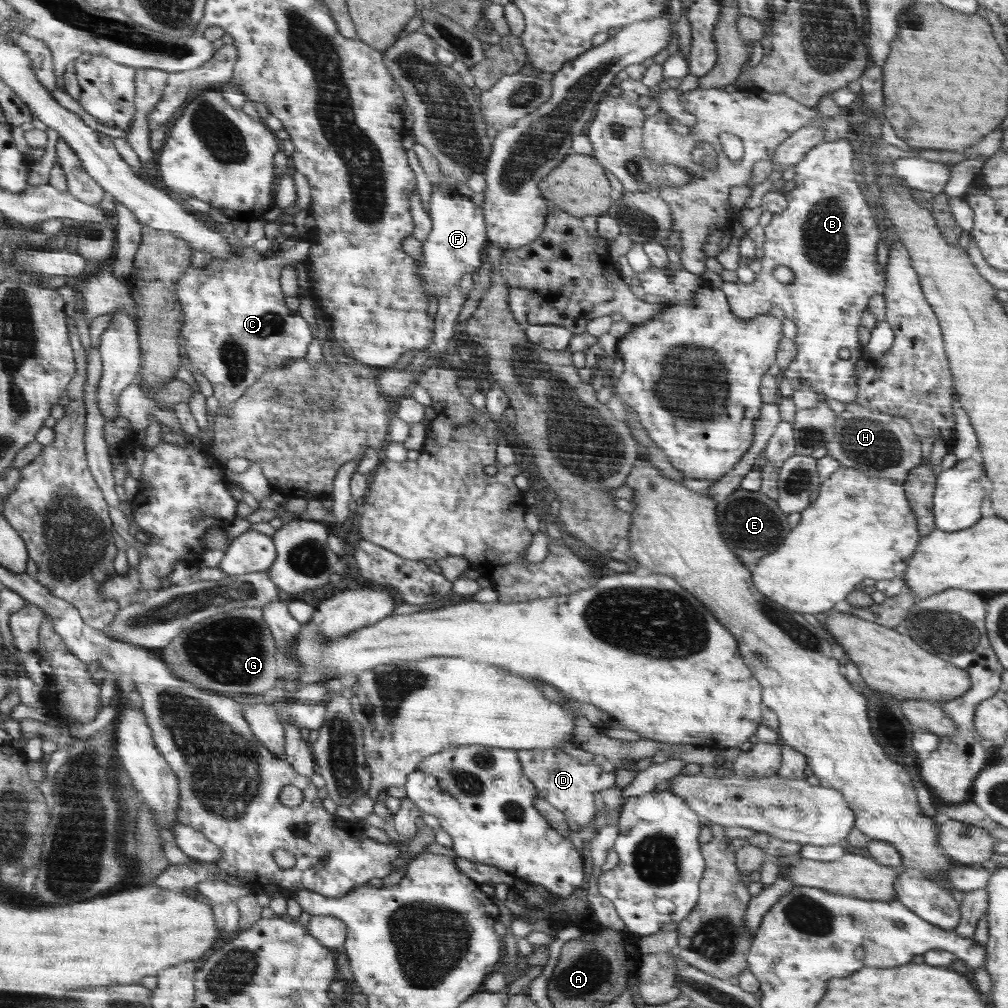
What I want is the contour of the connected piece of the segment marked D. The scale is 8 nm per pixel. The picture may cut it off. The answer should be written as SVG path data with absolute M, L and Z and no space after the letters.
M562 749L519 750L518 755L526 778L532 780L541 798L544 798L553 808L560 810L566 819L574 821L581 828L585 828L590 820L594 820L592 792L616 786L617 774L614 771L605 772L601 765L596 765L594 761L581 764Z

